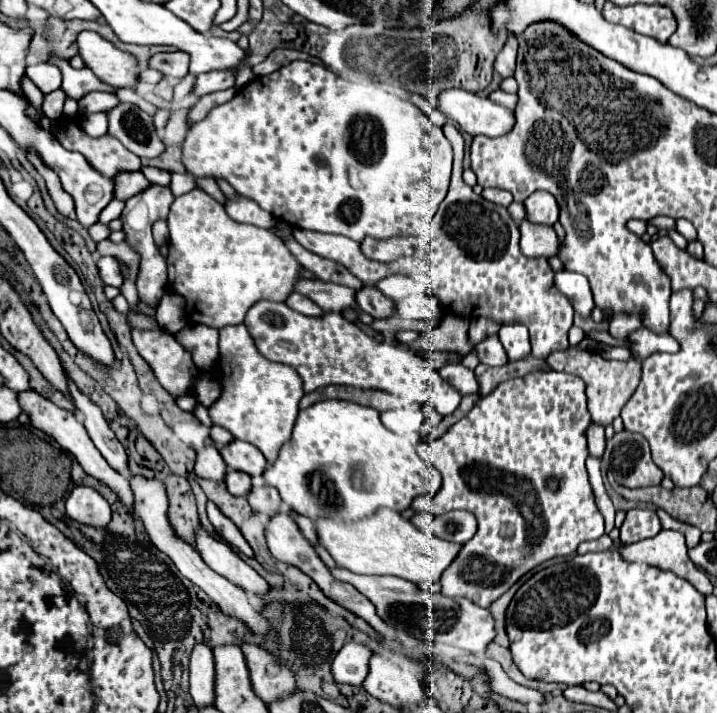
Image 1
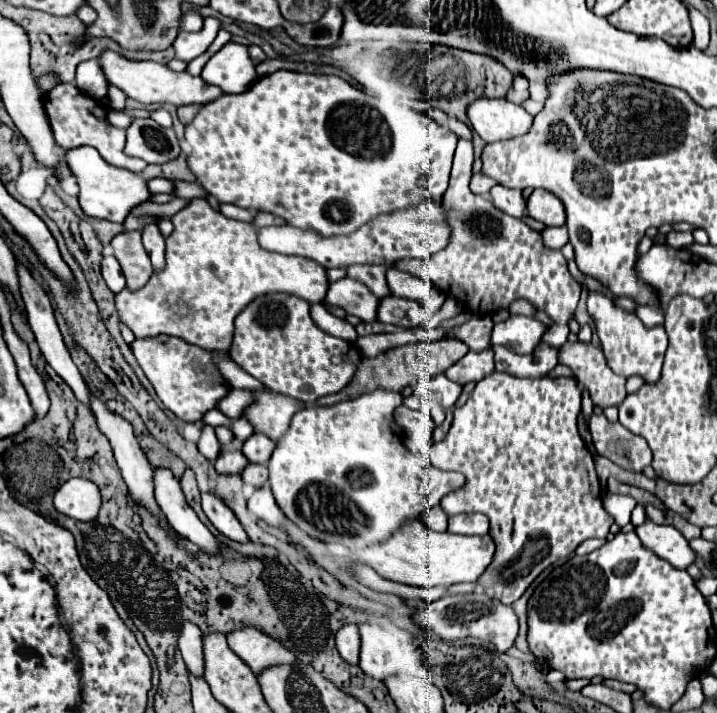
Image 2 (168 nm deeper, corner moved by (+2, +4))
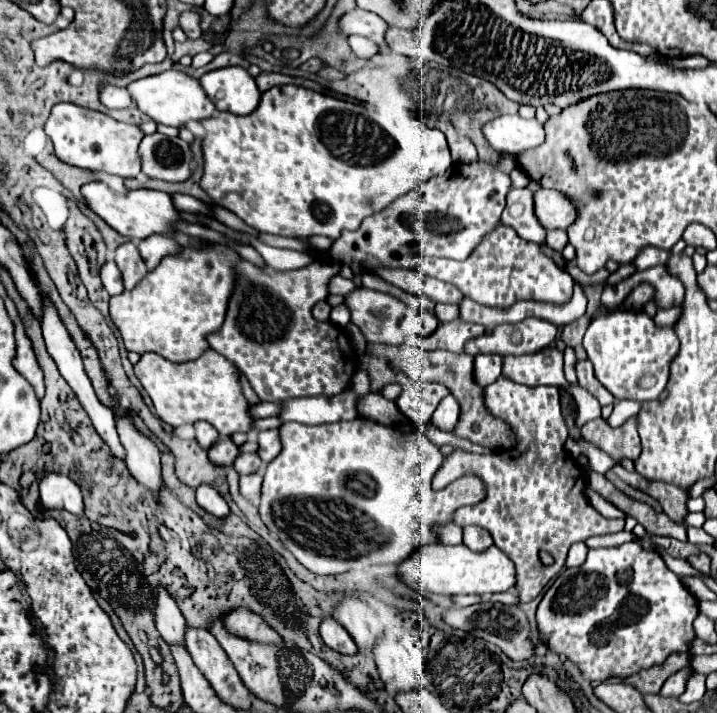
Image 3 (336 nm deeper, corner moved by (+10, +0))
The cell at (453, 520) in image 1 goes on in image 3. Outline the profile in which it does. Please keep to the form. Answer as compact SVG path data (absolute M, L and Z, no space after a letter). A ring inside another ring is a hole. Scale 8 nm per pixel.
M465 526L463 528L463 544L469 546L471 550L485 550L493 544L491 536L479 528L479 526Z

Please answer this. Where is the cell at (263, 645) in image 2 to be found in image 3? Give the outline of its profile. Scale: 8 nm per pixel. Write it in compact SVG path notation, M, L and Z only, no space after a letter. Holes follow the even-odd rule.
M237 608L225 616L225 630L229 630L229 634L237 634L237 638L249 638L249 642L281 642L281 636L271 630L261 616L245 608Z

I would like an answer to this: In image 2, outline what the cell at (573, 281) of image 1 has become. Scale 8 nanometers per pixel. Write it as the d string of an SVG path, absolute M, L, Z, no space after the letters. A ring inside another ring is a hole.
M589 292L587 308L597 326L597 336L601 340L601 348L607 358L607 366L623 378L641 376L645 380L645 384L655 384L661 378L663 356L665 356L665 350L669 344L665 328L663 326L647 328L635 316L635 312L627 312L627 310L615 306L609 298L605 298L603 294L597 294L597 292Z

